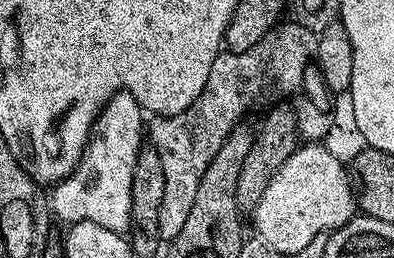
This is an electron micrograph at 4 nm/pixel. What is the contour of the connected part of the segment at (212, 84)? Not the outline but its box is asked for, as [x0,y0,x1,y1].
[146,23,317,242]

